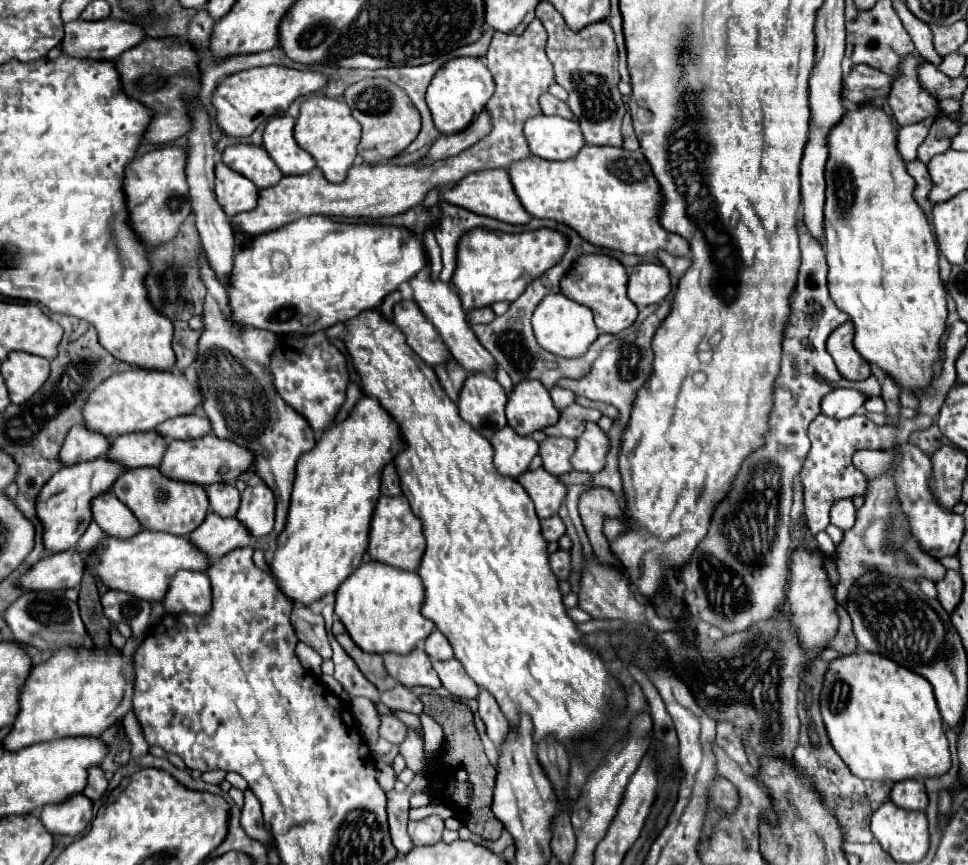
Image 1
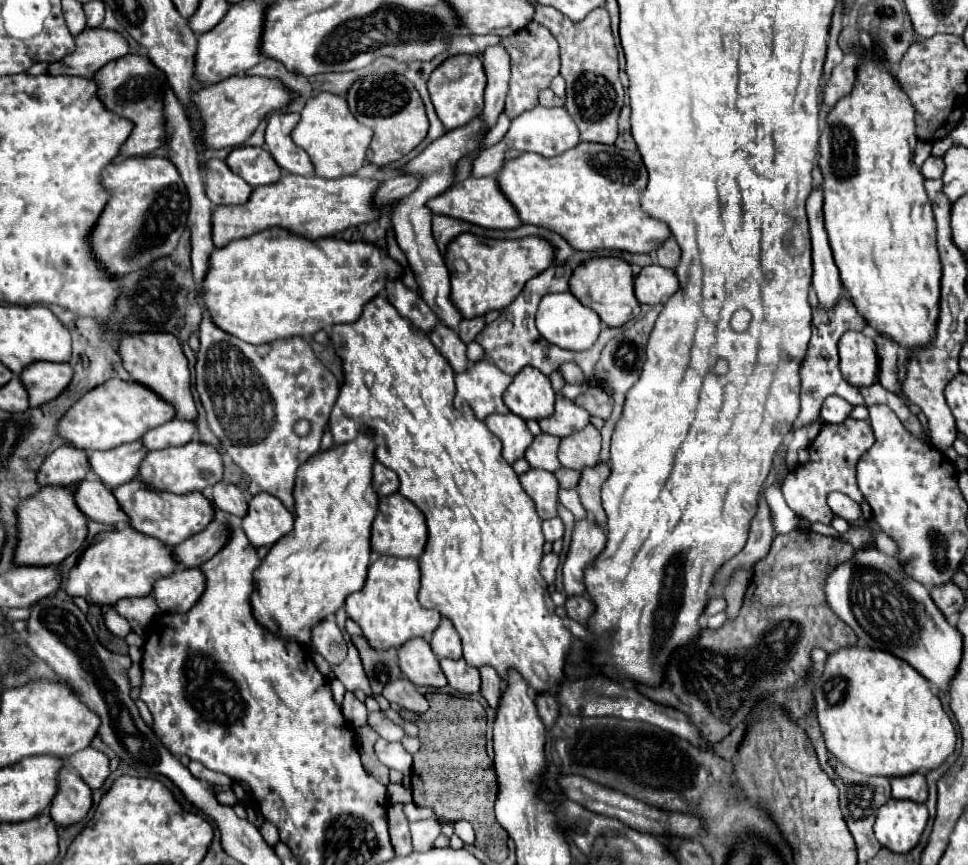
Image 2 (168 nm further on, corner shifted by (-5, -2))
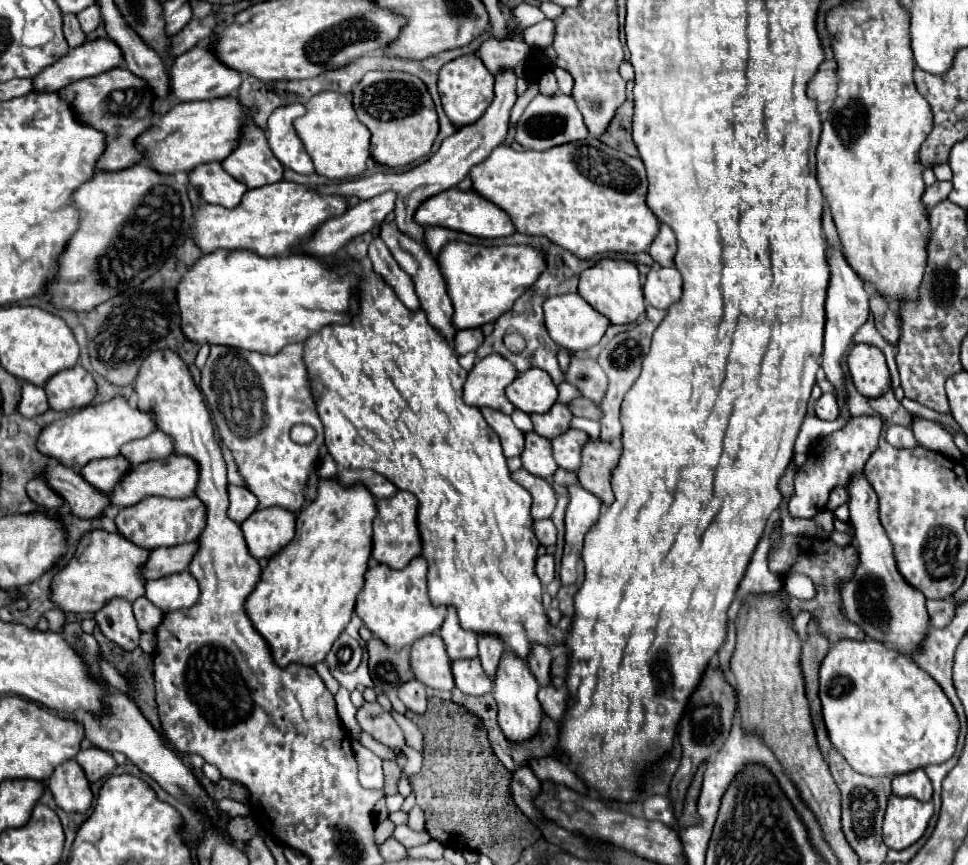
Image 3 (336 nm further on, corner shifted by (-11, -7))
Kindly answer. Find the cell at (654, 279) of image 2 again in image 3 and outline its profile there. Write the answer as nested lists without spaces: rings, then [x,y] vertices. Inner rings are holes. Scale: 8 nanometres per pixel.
[[[652,268],[644,284],[644,298],[660,310],[668,310],[682,296],[682,276],[676,268]]]

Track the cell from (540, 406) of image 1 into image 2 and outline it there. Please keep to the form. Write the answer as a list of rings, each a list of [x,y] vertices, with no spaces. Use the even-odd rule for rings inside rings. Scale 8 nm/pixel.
[[[526,367],[514,377],[504,393],[504,403],[510,413],[524,421],[540,421],[554,413],[554,391],[550,379],[534,367]]]

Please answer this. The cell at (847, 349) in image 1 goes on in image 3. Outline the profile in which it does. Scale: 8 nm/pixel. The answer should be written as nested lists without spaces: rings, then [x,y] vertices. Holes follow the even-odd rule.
[[[856,344],[848,354],[848,368],[852,384],[866,398],[878,398],[892,388],[886,358],[876,346]]]

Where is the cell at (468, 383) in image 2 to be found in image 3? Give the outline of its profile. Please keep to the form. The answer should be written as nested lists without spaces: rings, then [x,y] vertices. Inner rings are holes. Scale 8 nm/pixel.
[[[490,354],[478,360],[464,384],[464,402],[470,406],[490,406],[504,414],[512,414],[514,404],[506,398],[504,388],[512,384],[516,374],[514,364],[504,360],[500,354]]]

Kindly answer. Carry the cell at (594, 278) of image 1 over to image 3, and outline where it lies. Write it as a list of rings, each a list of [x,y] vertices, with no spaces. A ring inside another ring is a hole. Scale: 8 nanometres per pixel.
[[[612,258],[598,260],[592,268],[584,270],[580,274],[578,294],[592,308],[596,308],[602,316],[606,316],[612,324],[632,324],[644,314],[644,296],[642,296],[640,272],[636,268],[636,264],[632,264],[628,260],[612,260]]]

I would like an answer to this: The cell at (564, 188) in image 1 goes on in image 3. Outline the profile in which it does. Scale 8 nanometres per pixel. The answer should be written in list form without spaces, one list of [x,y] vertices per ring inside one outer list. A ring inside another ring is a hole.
[[[596,138],[562,144],[548,152],[516,152],[500,144],[484,162],[472,168],[470,178],[472,190],[502,208],[520,234],[544,236],[580,258],[592,258],[602,252],[646,252],[658,230],[658,220],[646,206],[648,180],[642,160],[610,148]]]

